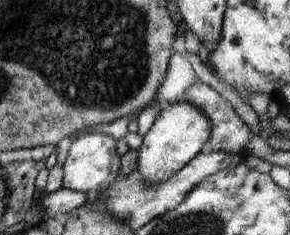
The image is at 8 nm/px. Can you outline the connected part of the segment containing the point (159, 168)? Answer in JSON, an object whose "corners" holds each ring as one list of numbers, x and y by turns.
{"corners":[[186,100,168,105,160,111,150,130,143,136,142,146,137,150,137,172,146,183,154,185,171,179,178,170,201,153,203,146,209,142,210,132,212,132,210,119,196,105]]}

